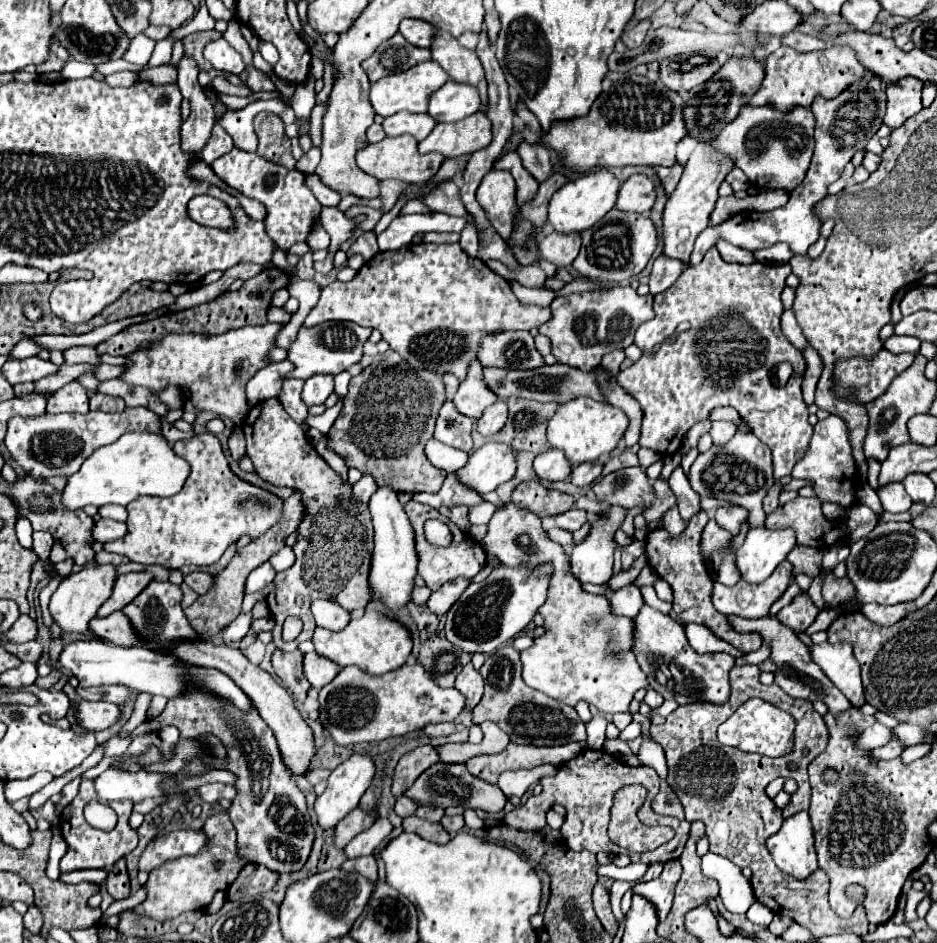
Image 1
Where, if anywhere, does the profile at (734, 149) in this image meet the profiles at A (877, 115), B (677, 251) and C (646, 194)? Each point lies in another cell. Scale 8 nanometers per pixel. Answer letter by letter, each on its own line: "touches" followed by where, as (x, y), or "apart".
A: touches (812, 150)
B: touches (722, 154)
C: apart

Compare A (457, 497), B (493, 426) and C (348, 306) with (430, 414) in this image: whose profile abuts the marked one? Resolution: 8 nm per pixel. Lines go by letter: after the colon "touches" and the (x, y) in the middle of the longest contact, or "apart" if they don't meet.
A: touches (433, 492)
B: apart
C: touches (422, 368)

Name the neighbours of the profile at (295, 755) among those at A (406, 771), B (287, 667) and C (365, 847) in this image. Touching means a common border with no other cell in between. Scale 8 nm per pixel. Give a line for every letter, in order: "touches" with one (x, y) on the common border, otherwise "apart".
A: apart
B: touches (289, 692)
C: apart

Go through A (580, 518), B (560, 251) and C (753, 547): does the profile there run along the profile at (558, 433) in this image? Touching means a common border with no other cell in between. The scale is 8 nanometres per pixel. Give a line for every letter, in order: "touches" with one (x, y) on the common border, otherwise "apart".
A: apart
B: apart
C: apart

